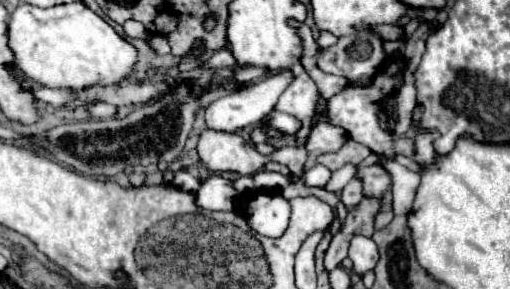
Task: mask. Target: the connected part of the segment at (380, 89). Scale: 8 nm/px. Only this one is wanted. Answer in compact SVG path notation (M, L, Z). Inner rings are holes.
M390 60L384 68L380 68L380 72L376 74L376 78L372 80L372 84L368 88L352 88L348 86L344 92L340 92L338 96L334 96L326 106L328 106L328 118L332 124L342 126L346 130L346 134L368 146L372 152L376 154L386 154L386 156L394 156L394 154L404 154L404 156L412 156L414 152L414 140L412 140L412 132L406 132L402 138L396 138L384 130L380 130L378 126L378 110L380 110L380 102L400 90L404 78L402 78L402 70L404 70L404 62L396 62Z

